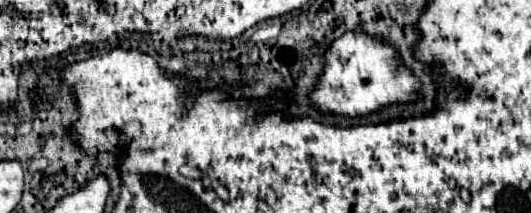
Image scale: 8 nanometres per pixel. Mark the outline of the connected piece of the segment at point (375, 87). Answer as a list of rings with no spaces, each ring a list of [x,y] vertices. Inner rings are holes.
[[[347,32],[333,40],[325,54],[325,72],[311,94],[311,102],[321,112],[343,116],[365,116],[393,102],[417,100],[419,80],[395,58],[395,52],[379,36]]]

